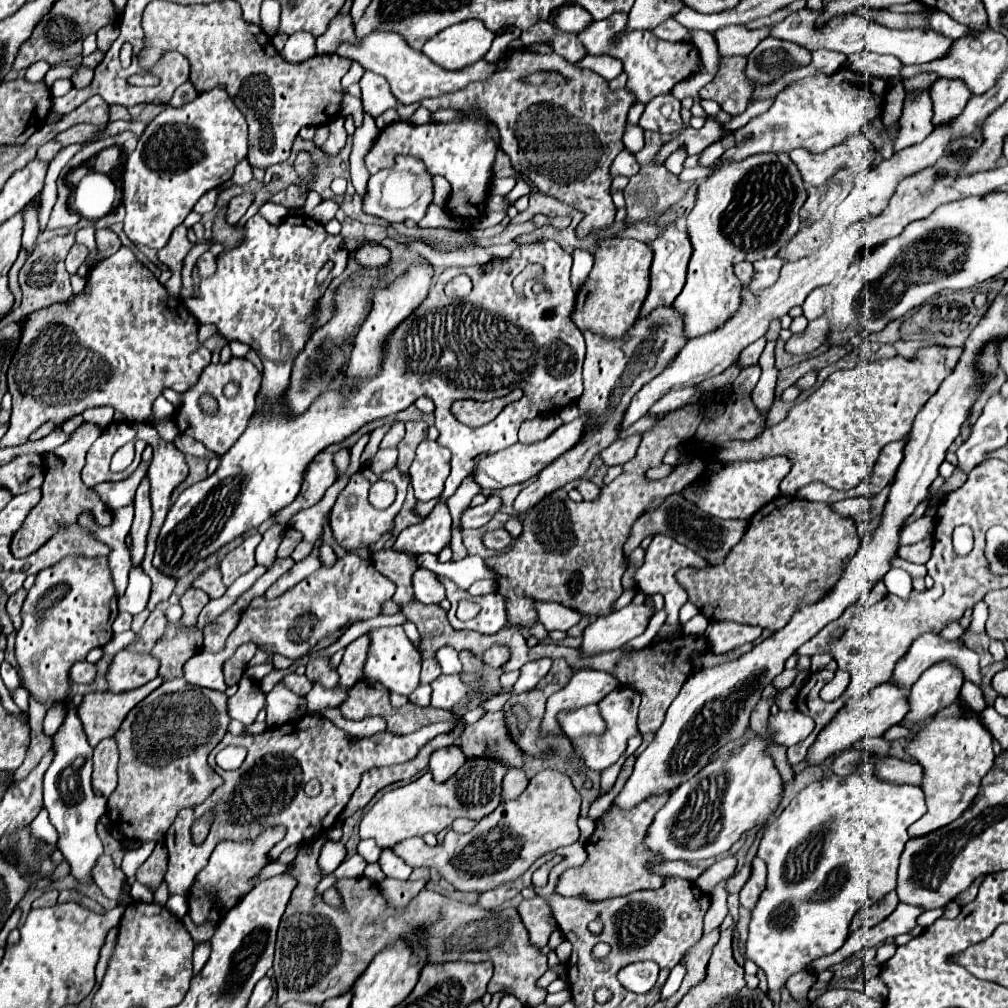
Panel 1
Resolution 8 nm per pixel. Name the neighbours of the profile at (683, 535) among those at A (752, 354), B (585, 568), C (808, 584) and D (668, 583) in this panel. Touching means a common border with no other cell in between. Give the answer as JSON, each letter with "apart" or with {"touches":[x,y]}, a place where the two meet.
{"A":"apart","B":{"touches":[631,532]},"C":{"touches":[732,547]},"D":{"touches":[683,545]}}

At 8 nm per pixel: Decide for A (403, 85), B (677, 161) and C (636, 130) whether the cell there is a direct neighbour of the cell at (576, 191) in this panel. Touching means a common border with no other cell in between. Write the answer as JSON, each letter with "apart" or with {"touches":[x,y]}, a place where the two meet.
{"A":{"touches":[463,88]},"B":"apart","C":{"touches":[622,134]}}

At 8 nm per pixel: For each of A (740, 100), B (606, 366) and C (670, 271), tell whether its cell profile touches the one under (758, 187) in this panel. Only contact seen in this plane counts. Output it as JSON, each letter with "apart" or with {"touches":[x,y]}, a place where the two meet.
{"A":"apart","B":{"touches":[681,323]},"C":{"touches":[687,264]}}

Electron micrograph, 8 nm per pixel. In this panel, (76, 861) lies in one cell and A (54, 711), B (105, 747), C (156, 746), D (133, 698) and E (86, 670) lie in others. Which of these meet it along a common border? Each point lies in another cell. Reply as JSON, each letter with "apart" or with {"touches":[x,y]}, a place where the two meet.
{"A":{"touches":[60,723]},"B":{"touches":[92,769]},"C":{"touches":[106,805]},"D":{"touches":[83,728]},"E":"apart"}

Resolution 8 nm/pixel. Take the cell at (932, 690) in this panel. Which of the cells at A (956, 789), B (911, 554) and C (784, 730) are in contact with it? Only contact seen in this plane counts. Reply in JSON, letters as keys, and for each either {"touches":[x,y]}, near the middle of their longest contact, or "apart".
{"A":{"touches":[936,713]},"B":"apart","C":"apart"}

